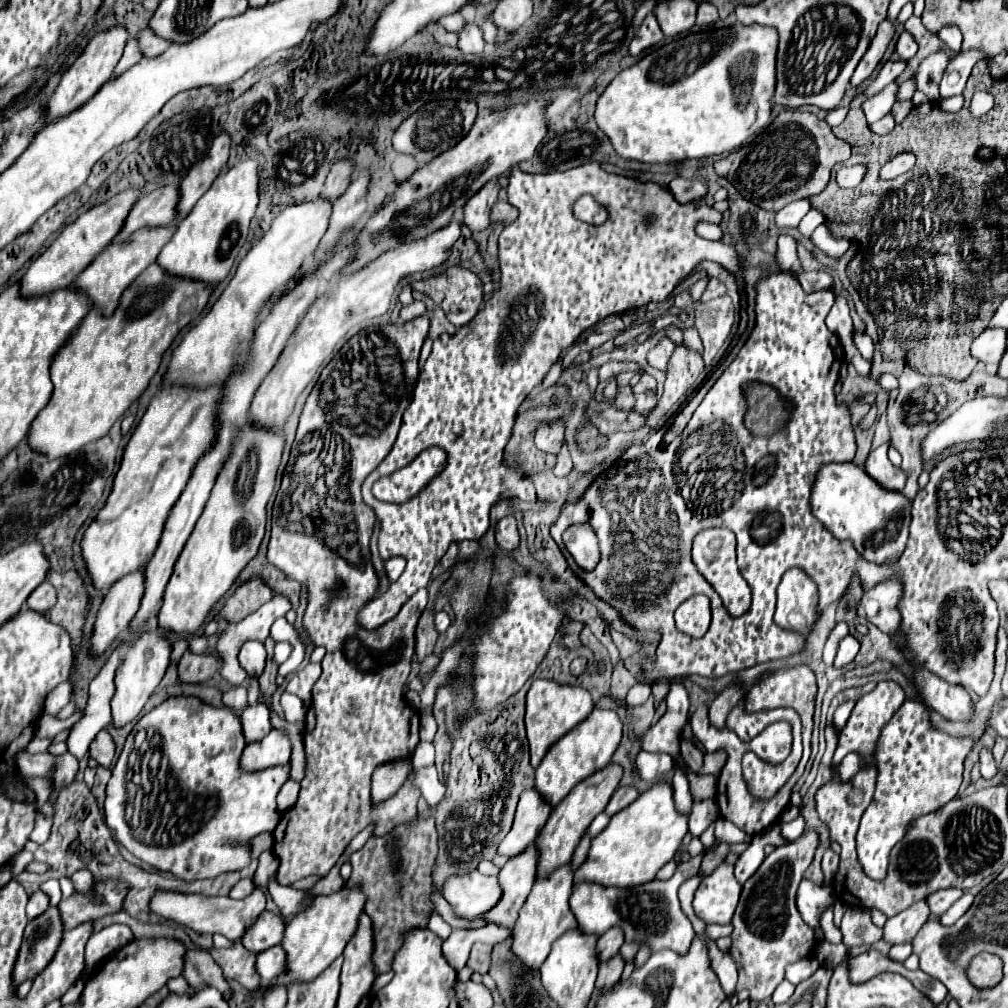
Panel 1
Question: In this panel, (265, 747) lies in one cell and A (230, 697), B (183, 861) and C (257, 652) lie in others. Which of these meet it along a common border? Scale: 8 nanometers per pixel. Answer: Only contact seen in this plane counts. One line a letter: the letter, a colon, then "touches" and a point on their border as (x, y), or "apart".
A: apart
B: touches (240, 760)
C: apart

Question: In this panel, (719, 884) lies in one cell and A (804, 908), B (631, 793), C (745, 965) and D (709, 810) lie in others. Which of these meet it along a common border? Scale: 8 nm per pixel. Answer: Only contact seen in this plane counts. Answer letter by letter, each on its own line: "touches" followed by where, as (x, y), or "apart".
A: apart
B: apart
C: touches (736, 905)
D: apart

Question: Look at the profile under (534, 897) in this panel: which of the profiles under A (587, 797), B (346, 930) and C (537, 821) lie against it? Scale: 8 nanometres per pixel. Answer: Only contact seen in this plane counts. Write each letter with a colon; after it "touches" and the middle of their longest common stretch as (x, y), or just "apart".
A: touches (553, 869)
B: apart
C: apart

